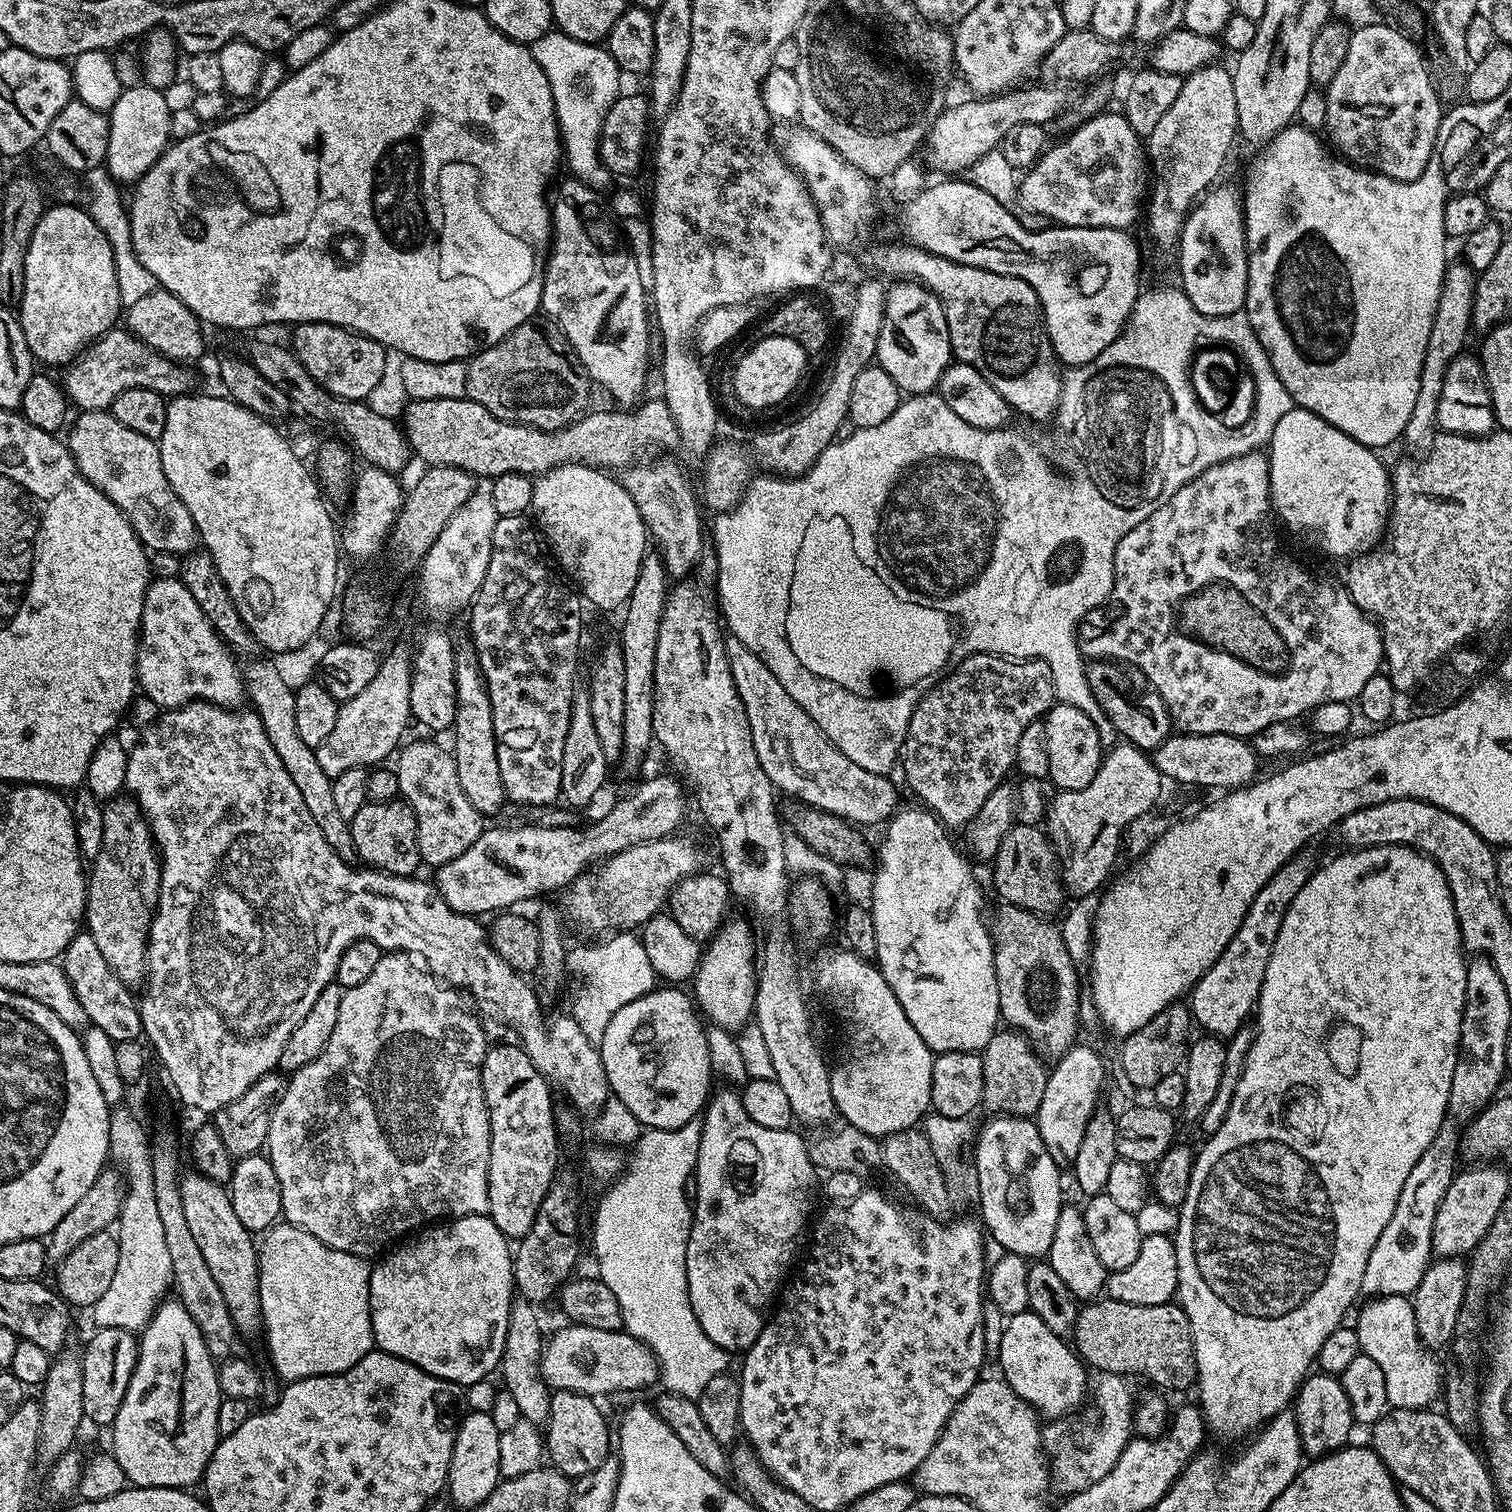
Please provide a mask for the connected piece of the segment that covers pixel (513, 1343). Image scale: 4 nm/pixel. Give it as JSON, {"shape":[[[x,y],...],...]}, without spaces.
{"shape":[[[516,1298],[512,1301],[510,1322],[506,1326],[506,1346],[502,1350],[502,1358],[498,1369],[498,1376],[504,1379],[503,1391],[511,1394],[518,1401],[521,1417],[537,1426],[548,1423],[552,1392],[542,1374],[542,1354],[546,1343],[546,1332],[540,1329],[540,1316],[537,1305],[529,1300]]]}

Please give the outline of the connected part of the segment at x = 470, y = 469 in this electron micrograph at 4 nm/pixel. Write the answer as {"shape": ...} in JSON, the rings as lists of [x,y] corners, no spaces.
{"shape":[[[467,398],[412,400],[402,414],[402,428],[411,451],[417,457],[420,455],[425,465],[454,466],[477,478],[495,478],[511,472],[535,478],[563,464],[590,464],[601,470],[627,470],[637,460],[655,459],[663,453],[660,452],[663,448],[680,444],[680,431],[670,414],[670,406],[666,406],[663,398],[647,400],[635,410],[589,411],[573,420],[568,427],[558,428],[555,432],[499,420],[486,410],[486,406]]]}

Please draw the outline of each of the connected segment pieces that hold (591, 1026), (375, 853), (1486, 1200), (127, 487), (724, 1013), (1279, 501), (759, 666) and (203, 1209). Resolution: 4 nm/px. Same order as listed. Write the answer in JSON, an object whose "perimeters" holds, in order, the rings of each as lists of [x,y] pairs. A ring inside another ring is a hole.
{"perimeters":[[[[600,944],[597,948],[588,948],[580,956],[580,976],[584,981],[572,1000],[570,1014],[582,1026],[582,1034],[594,1042],[600,1041],[606,1034],[606,1026],[610,1026],[610,1018],[622,1006],[634,1002],[634,998],[642,998],[647,992],[657,987],[658,980],[653,975],[651,966],[645,959],[644,945],[635,944]]],[[[403,799],[365,802],[358,810],[358,814],[354,814],[354,818],[350,823],[352,825],[352,837],[354,838],[357,857],[365,865],[382,872],[389,872],[395,876],[412,876],[415,873],[415,868],[421,867],[422,861],[420,859],[420,851],[418,850],[414,810]]],[[[1468,1166],[1468,1169],[1457,1171],[1456,1177],[1450,1182],[1446,1190],[1446,1198],[1438,1206],[1438,1215],[1434,1217],[1434,1238],[1432,1250],[1440,1258],[1464,1258],[1467,1257],[1486,1238],[1486,1230],[1494,1226],[1494,1217],[1498,1210],[1502,1210],[1502,1202],[1506,1202],[1506,1194],[1510,1191],[1508,1176],[1496,1166]]],[[[81,411],[79,415],[67,429],[66,443],[78,470],[88,479],[88,483],[106,494],[106,498],[122,510],[149,553],[169,552],[183,558],[189,552],[197,551],[198,533],[194,518],[190,518],[190,510],[186,510],[182,498],[178,498],[170,482],[166,482],[159,443],[142,438],[142,434],[122,426],[111,411]]],[[[725,919],[716,931],[716,935],[707,941],[703,949],[700,963],[696,968],[690,988],[695,1001],[701,1006],[707,1019],[717,1028],[724,1028],[727,1032],[736,1034],[745,1028],[753,1019],[756,1011],[756,974],[758,971],[758,940],[752,937],[752,928],[744,920]]],[[[1296,415],[1283,416],[1266,445],[1275,515],[1290,527],[1317,536],[1321,546],[1336,556],[1348,558],[1371,549],[1390,523],[1389,469],[1367,443],[1351,440],[1319,416]]],[[[731,634],[725,635],[724,645],[730,662],[730,674],[734,678],[734,686],[738,690],[738,698],[742,698],[742,706],[746,710],[746,722],[750,722],[750,738],[754,742],[754,754],[758,754],[758,762],[762,770],[766,770],[766,778],[770,778],[773,789],[777,793],[785,792],[793,796],[793,801],[807,804],[810,808],[818,808],[823,812],[829,812],[847,820],[853,826],[865,826],[864,824],[880,824],[892,819],[901,803],[900,796],[896,793],[894,785],[888,781],[887,775],[870,770],[862,770],[858,762],[850,762],[834,742],[822,729],[816,725],[814,718],[786,694],[786,686],[774,678],[774,670],[766,666],[739,638]]],[[[189,1170],[180,1177],[180,1193],[182,1210],[186,1213],[186,1226],[190,1226],[194,1243],[198,1250],[202,1250],[202,1258],[206,1258],[210,1274],[214,1274],[218,1290],[222,1290],[222,1298],[226,1298],[226,1306],[230,1310],[230,1318],[236,1323],[237,1333],[259,1333],[262,1321],[258,1244],[252,1241],[255,1240],[253,1233],[248,1232],[242,1222],[238,1222],[229,1189],[201,1172]]]]}

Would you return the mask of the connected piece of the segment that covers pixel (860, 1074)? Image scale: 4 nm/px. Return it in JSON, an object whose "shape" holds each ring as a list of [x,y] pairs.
{"shape":[[[847,947],[832,948],[822,953],[816,964],[816,988],[824,995],[825,1002],[832,1007],[833,1014],[844,1027],[844,1057],[840,1065],[837,1068],[835,1065],[830,1072],[830,1090],[843,1123],[877,1138],[917,1127],[932,1103],[930,1082],[934,1053],[926,1046],[926,1042],[922,1042],[922,1034],[910,1026],[910,1018],[906,1018],[902,1002],[894,998],[894,990],[890,990],[879,967]]]}

